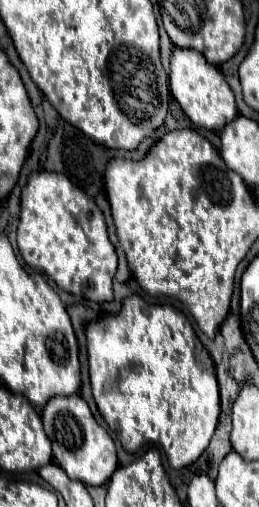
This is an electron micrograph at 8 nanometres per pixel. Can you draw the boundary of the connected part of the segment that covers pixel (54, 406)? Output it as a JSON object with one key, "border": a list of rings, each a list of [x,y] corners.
{"border":[[[69,395],[69,397],[51,397],[47,401],[47,405],[41,411],[41,419],[45,425],[45,433],[49,437],[49,441],[53,443],[53,457],[55,463],[61,465],[65,469],[65,473],[75,479],[81,481],[85,485],[105,485],[111,475],[117,469],[117,451],[115,451],[115,443],[109,437],[109,433],[95,421],[89,405],[79,397],[79,395]]]}

